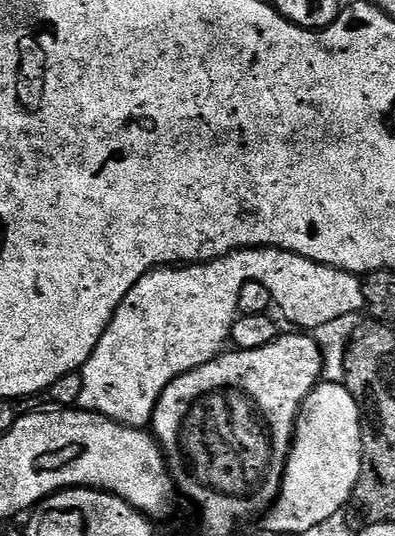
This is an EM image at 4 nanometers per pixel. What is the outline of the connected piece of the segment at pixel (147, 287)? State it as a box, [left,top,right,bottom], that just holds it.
[78,249,367,429]

